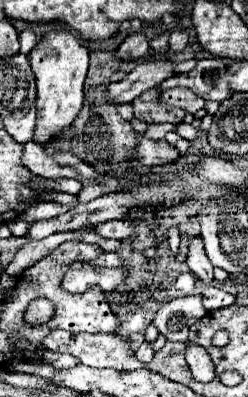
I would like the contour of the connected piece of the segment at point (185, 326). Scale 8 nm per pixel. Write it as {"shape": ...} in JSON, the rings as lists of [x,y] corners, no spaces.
{"shape":[[[184,296],[162,304],[152,324],[162,336],[166,336],[166,340],[180,342],[188,340],[190,326],[196,324],[204,314],[206,310],[202,306],[202,296]]]}

